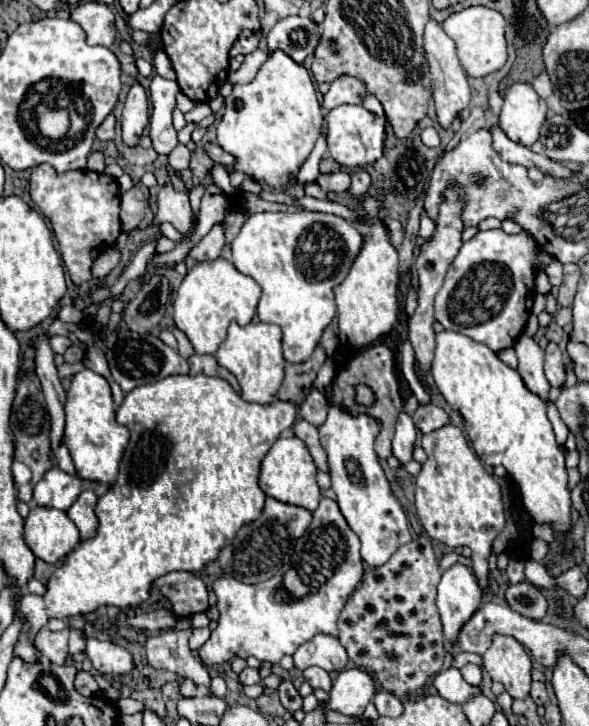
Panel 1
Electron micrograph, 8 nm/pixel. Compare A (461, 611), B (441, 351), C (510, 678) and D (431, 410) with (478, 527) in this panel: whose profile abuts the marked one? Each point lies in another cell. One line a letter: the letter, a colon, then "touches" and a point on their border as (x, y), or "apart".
A: touches (476, 579)
B: touches (479, 458)
C: apart
D: touches (437, 429)

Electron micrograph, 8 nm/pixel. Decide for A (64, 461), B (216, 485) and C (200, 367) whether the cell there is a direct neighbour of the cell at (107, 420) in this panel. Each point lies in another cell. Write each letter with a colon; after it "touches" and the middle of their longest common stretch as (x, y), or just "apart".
A: touches (70, 457)
B: touches (125, 447)
C: apart

